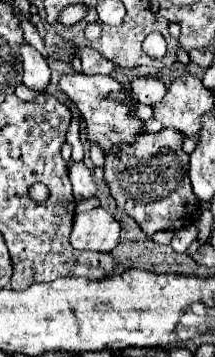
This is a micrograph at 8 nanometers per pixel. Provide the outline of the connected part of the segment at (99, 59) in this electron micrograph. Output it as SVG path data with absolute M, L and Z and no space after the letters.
M79 49L79 57L83 63L83 73L85 75L113 75L115 73L115 65L111 61L107 61L101 53L93 51L93 49Z

